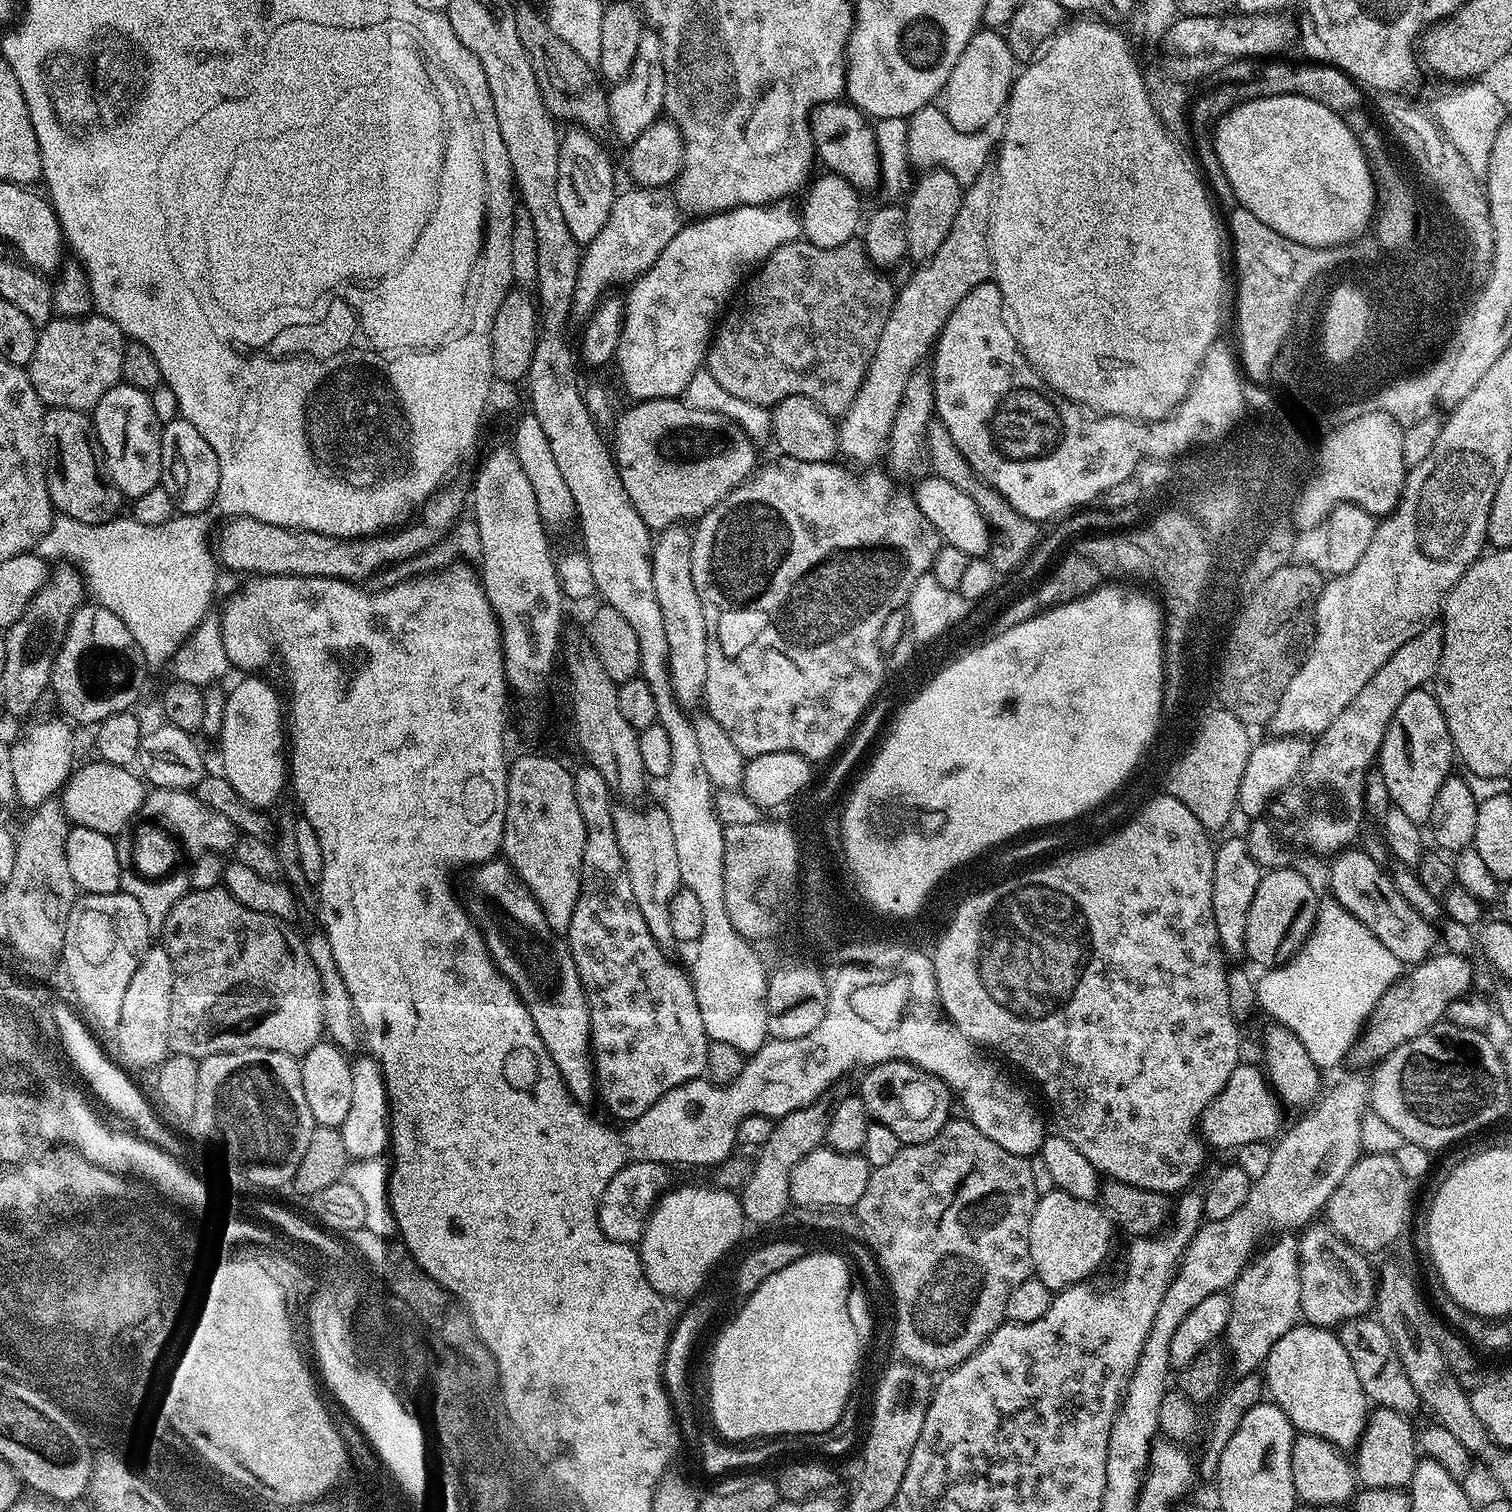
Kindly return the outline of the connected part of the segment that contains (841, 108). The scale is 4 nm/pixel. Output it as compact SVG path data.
M831 100L812 111L810 123L819 163L824 163L829 173L841 176L864 194L880 184L880 151L876 145L876 130L859 108L853 108L848 102Z

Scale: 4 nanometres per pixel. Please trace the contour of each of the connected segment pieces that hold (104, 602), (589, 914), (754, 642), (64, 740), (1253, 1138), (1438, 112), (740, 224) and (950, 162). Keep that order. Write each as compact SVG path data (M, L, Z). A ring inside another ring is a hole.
M180 514L162 522L162 526L142 526L142 522L131 518L117 518L105 524L83 524L78 518L57 515L50 530L46 530L36 543L34 551L45 562L64 561L78 566L91 599L126 622L126 630L134 634L134 642L144 651L145 665L167 665L193 630L209 615L211 608L208 607L216 592L218 560L210 547L208 524L204 519L200 514Z
M581 764L572 772L572 781L574 782L574 802L578 802L578 814L582 814L582 822L586 826L586 846L582 850L582 866L580 867L580 889L578 890L578 902L574 906L574 918L570 918L570 926L566 933L566 943L570 954L574 960L574 966L578 972L578 978L582 982L584 997L588 1000L588 1013L592 1023L592 1067L596 1073L596 1090L599 1103L604 1103L608 1107L608 1112L620 1122L631 1122L637 1120L658 1098L665 1096L674 1086L682 1086L682 1082L699 1080L705 1075L708 1067L708 1046L710 1039L707 1036L706 1028L702 1024L701 1011L698 1008L698 1000L695 998L695 992L692 989L692 982L689 974L681 968L679 963L671 964L668 956L664 953L665 949L650 934L650 926L646 926L646 918L642 918L642 910L638 910L638 902L634 902L634 890L630 890L630 878L628 871L622 861L622 850L618 846L618 838L614 834L614 822L612 821L612 810L614 807L614 793L608 787L602 774L598 773L592 765ZM596 852L612 852L613 860L616 865L612 865L608 860L592 860Z
M789 456L779 459L774 461L773 464L766 465L765 468L763 466L757 467L748 479L743 480L734 490L730 490L730 494L726 494L726 498L722 498L722 502L718 502L716 506L710 509L704 516L701 516L694 524L694 531L692 532L692 577L694 578L694 590L698 590L698 598L702 602L702 614L706 618L706 634L708 635L708 645L706 646L706 686L704 687L702 704L703 707L708 707L705 708L707 715L712 716L714 722L718 722L718 726L722 726L722 730L726 730L726 734L730 734L730 742L734 742L734 746L738 746L738 750L746 758L751 758L758 754L770 754L771 752L797 752L808 760L819 762L819 760L826 759L827 756L830 756L829 758L835 757L841 751L842 745L852 736L862 717L869 711L877 697L881 695L880 687L884 684L886 665L883 657L880 655L879 632L883 623L886 622L886 618L892 612L903 609L907 605L908 595L914 586L914 582L918 582L918 578L931 573L936 551L942 547L942 541L940 535L936 533L935 526L922 514L922 510L918 510L913 493L911 491L895 492L892 489L894 480L887 471L872 472L876 470L868 470L865 471L868 473L859 480L854 473L847 472L843 468L843 466L845 467L843 463L840 463L840 465L836 464L837 462L825 462L823 464L802 462Z
M50 718L40 719L42 720L38 721L37 724L30 725L29 728L26 729L25 732L22 733L16 741L13 739L10 744L12 749L12 761L14 762L14 784L16 786L16 799L21 805L24 803L26 806L25 809L28 810L38 807L42 802L53 799L53 797L55 797L57 793L63 789L64 783L68 781L69 776L72 775L74 771L74 763L72 764L72 731L74 731L73 725L64 718L59 718L60 720L46 720Z
M1248 1062L1240 1063L1230 1074L1218 1098L1214 1098L1214 1102L1210 1102L1210 1106L1206 1106L1206 1110L1200 1116L1198 1132L1209 1149L1237 1150L1247 1143L1271 1141L1281 1135L1282 1101L1266 1079L1265 1073L1257 1068Z
M1456 82L1433 98L1430 115L1444 132L1450 146L1466 158L1466 166L1470 166L1477 178L1483 177L1488 170L1494 138L1506 119L1501 99L1483 82Z
M788 202L747 204L741 208L731 208L728 212L713 212L710 216L688 222L692 224L685 223L670 246L658 254L658 262L654 262L654 266L650 266L650 270L641 274L627 289L629 292L623 301L624 318L614 365L616 364L616 372L633 401L676 398L687 389L690 378L694 378L694 374L701 371L705 363L718 317L737 295L746 277L755 273L770 253L778 250L778 246L790 240L801 239L801 217L797 209L792 209L790 205Z
M929 106L918 110L908 120L908 158L911 167L913 169L920 168L919 170L944 168L950 174L954 174L954 178L962 186L972 184L973 181L978 179L989 167L988 159L991 161L994 156L994 140L992 144L991 138L986 135L987 134L963 133L960 130L954 129L943 107Z

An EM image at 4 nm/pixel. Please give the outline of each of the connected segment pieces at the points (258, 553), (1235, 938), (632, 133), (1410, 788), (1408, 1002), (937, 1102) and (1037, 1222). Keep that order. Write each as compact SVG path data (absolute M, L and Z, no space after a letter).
M233 516L223 523L220 537L214 540L214 552L223 567L257 576L303 576L308 572L308 536L292 536L295 528L270 526L270 522L249 516Z
M1243 835L1232 836L1229 840L1219 841L1214 858L1214 926L1218 926L1220 949L1225 957L1244 956L1246 942L1246 914L1250 914L1250 902L1254 902L1254 893L1258 890L1262 870L1250 856L1250 846Z
M654 30L641 31L638 38L638 50L632 59L630 74L617 84L611 85L608 92L608 123L614 129L616 136L623 142L631 142L646 130L654 121L661 119L664 112L664 94L666 92L666 74L662 54L664 47L660 36Z
M1428 690L1406 694L1402 706L1394 710L1394 718L1390 718L1390 726L1384 735L1378 757L1378 776L1386 782L1391 803L1402 810L1410 822L1427 825L1430 810L1434 810L1434 797L1453 771L1452 760L1454 764L1452 739L1440 701Z
M1441 951L1439 954L1433 954L1428 959L1415 965L1411 970L1405 971L1399 980L1395 980L1382 994L1382 998L1376 1003L1376 1009L1368 1017L1368 1023L1364 1026L1364 1031L1352 1046L1350 1053L1351 1063L1356 1063L1358 1067L1364 1068L1379 1063L1385 1056L1389 1056L1395 1048L1410 1042L1414 1038L1421 1036L1423 1032L1429 1032L1437 1024L1444 1020L1444 1011L1454 998L1461 996L1463 992L1469 991L1474 984L1474 967L1467 959L1467 955L1459 952Z
M891 1060L867 1069L860 1080L858 1094L868 1111L869 1121L888 1127L898 1134L901 1145L930 1142L948 1125L953 1115L954 1097L942 1078L905 1060Z
M1059 1190L1043 1193L1037 1199L1034 1218L1030 1218L1030 1258L1035 1279L1041 1280L1047 1288L1053 1290L1085 1283L1107 1258L1112 1248L1112 1232L1114 1225L1099 1203L1079 1200Z

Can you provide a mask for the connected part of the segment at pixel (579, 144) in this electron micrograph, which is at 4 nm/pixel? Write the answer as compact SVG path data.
M587 129L566 131L561 135L558 152L558 206L570 234L580 245L587 246L602 230L613 206L616 197L614 170L595 135Z

